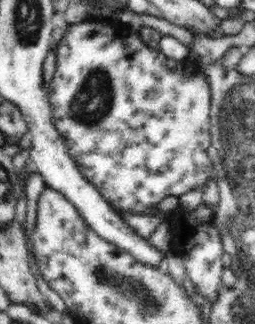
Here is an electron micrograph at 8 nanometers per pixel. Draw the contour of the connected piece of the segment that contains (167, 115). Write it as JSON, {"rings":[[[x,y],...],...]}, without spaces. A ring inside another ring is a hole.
{"rings":[[[92,20],[76,22],[68,25],[61,41],[56,47],[56,72],[50,81],[48,88],[48,101],[52,107],[54,115],[54,125],[64,142],[67,145],[70,157],[76,161],[80,172],[87,181],[90,181],[100,194],[109,202],[113,208],[121,212],[131,212],[132,214],[146,215],[148,208],[158,206],[164,198],[168,196],[180,197],[190,190],[204,188],[208,178],[214,178],[215,172],[212,168],[212,161],[207,154],[207,149],[211,146],[210,134],[210,102],[212,102],[212,92],[206,80],[206,74],[196,66],[194,60],[188,58],[184,61],[177,61],[168,58],[158,48],[148,47],[139,37],[138,33],[130,32],[122,27],[118,30],[108,24],[96,23]]]}

